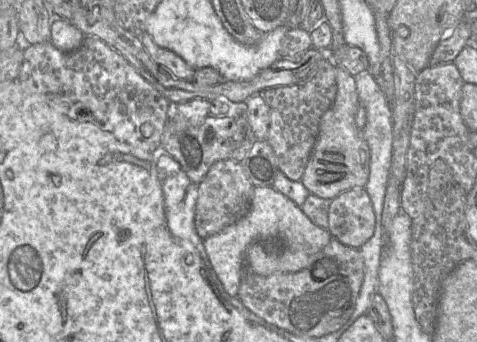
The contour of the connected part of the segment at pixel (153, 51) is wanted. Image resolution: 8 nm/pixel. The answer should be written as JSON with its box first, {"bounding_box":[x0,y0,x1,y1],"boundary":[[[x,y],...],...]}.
{"bounding_box":[140,31,195,82],"boundary":[[[146,31],[140,36],[140,41],[154,63],[168,70],[173,77],[192,82],[195,69],[190,67],[181,57],[156,45]]]}

